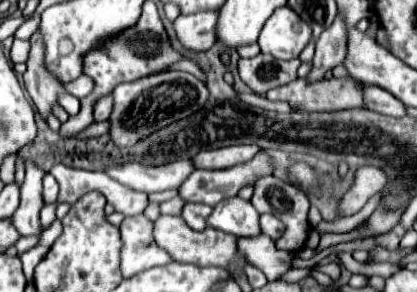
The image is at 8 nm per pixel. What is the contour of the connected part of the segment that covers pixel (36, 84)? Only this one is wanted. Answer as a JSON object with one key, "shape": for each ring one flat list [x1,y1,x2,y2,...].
{"shape":[[39,31,31,37,31,53,27,71,23,73,23,83,45,121,51,115,51,109,57,103,59,95,67,93,61,83,51,83,51,75,43,71,43,39,39,39]]}

